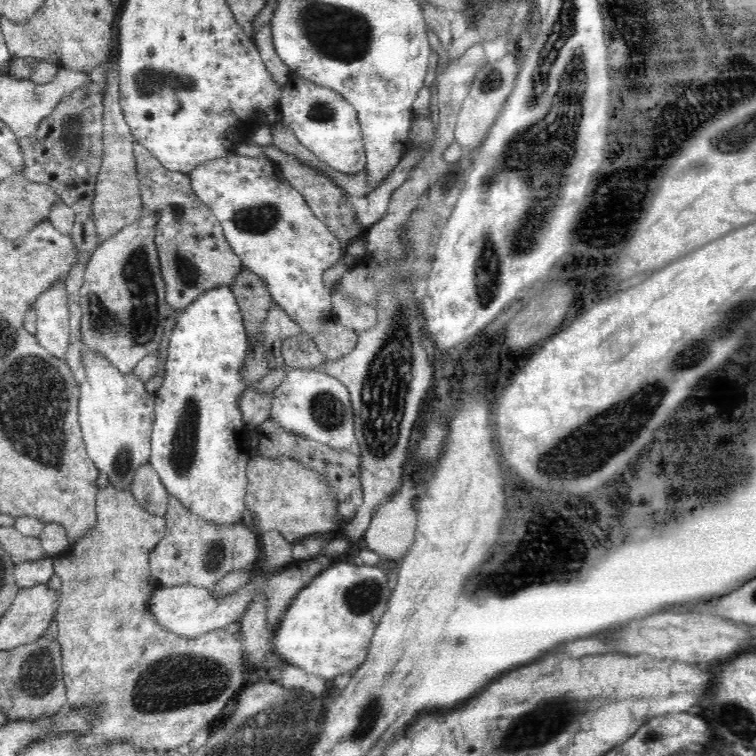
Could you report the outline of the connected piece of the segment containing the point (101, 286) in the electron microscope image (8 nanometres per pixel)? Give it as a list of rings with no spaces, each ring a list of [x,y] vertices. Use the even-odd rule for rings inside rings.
[[[144,211],[139,221],[124,225],[124,228],[121,228],[113,237],[102,241],[87,262],[83,276],[84,282],[79,290],[83,346],[106,357],[110,365],[114,365],[114,368],[122,374],[132,373],[142,358],[156,354],[165,333],[167,318],[172,314],[172,309],[165,297],[165,282],[161,275],[159,254],[155,245],[156,222],[158,222],[158,212]]]

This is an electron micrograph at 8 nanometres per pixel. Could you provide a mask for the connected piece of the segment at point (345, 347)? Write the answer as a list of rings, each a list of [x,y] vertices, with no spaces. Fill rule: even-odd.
[[[335,316],[326,321],[319,331],[312,340],[327,361],[337,361],[352,352],[359,338],[354,330],[344,327]]]

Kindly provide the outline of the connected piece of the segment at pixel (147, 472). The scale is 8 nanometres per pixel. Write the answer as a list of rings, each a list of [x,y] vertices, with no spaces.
[[[149,462],[137,470],[130,491],[143,509],[165,516],[169,494]]]

